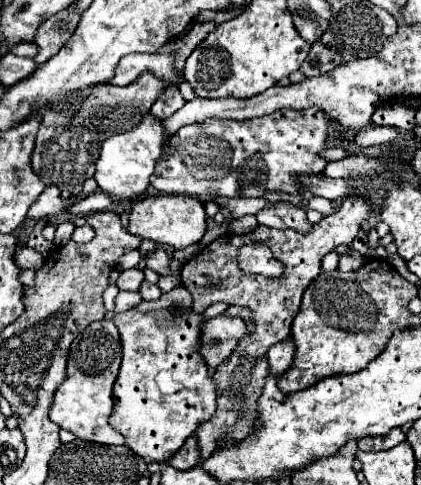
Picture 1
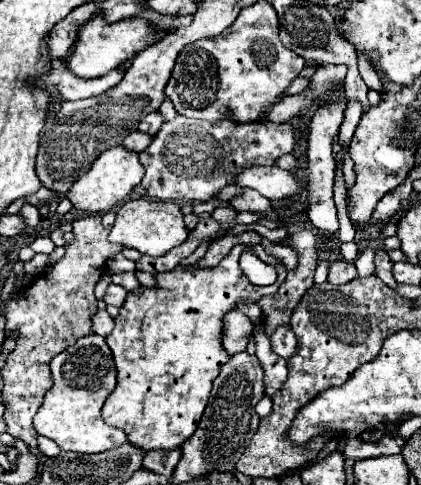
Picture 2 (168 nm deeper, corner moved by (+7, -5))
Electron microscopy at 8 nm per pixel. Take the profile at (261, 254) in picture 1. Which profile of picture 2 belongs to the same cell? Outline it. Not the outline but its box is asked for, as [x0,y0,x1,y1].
[102,244,286,452]

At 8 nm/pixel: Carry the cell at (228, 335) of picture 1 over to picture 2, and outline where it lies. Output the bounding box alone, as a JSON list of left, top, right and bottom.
[222,310,254,356]

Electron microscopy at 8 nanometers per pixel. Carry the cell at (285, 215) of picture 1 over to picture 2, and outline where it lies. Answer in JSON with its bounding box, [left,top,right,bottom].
[230,188,278,220]

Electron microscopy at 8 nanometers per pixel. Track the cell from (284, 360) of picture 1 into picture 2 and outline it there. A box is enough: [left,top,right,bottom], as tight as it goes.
[270,324,296,360]

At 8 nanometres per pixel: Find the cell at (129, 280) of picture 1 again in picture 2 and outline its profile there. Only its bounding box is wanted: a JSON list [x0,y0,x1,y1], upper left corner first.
[102,284,128,308]

